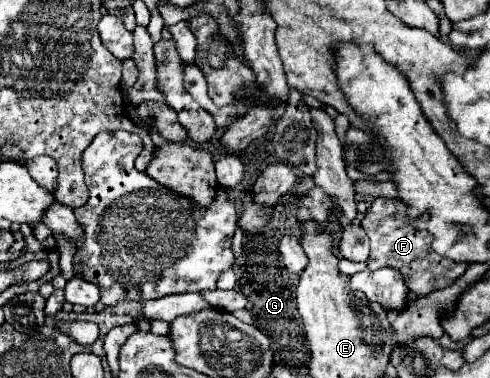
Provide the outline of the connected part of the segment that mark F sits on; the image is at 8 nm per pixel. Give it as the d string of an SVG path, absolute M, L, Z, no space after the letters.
M375 198L371 210L361 220L363 230L371 240L371 256L367 264L369 270L377 270L381 266L393 266L401 270L407 280L407 288L417 296L427 296L433 290L451 286L453 280L467 270L467 264L453 264L453 260L435 254L431 250L433 236L429 232L419 232L413 224L415 220L409 220L407 216L407 204L395 198Z

